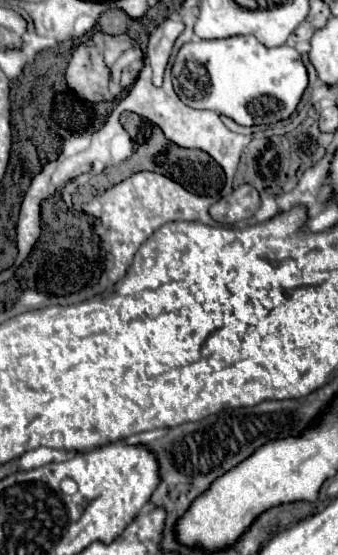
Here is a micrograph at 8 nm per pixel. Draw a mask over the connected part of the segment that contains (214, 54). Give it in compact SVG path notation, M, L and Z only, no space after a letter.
M236 35L230 39L212 39L212 41L198 39L186 43L174 59L172 81L174 81L174 91L188 107L210 109L234 119L238 125L254 127L254 125L284 121L296 111L298 103L302 101L302 93L308 87L308 71L302 63L302 55L294 47L280 45L270 49L264 47L252 35Z

